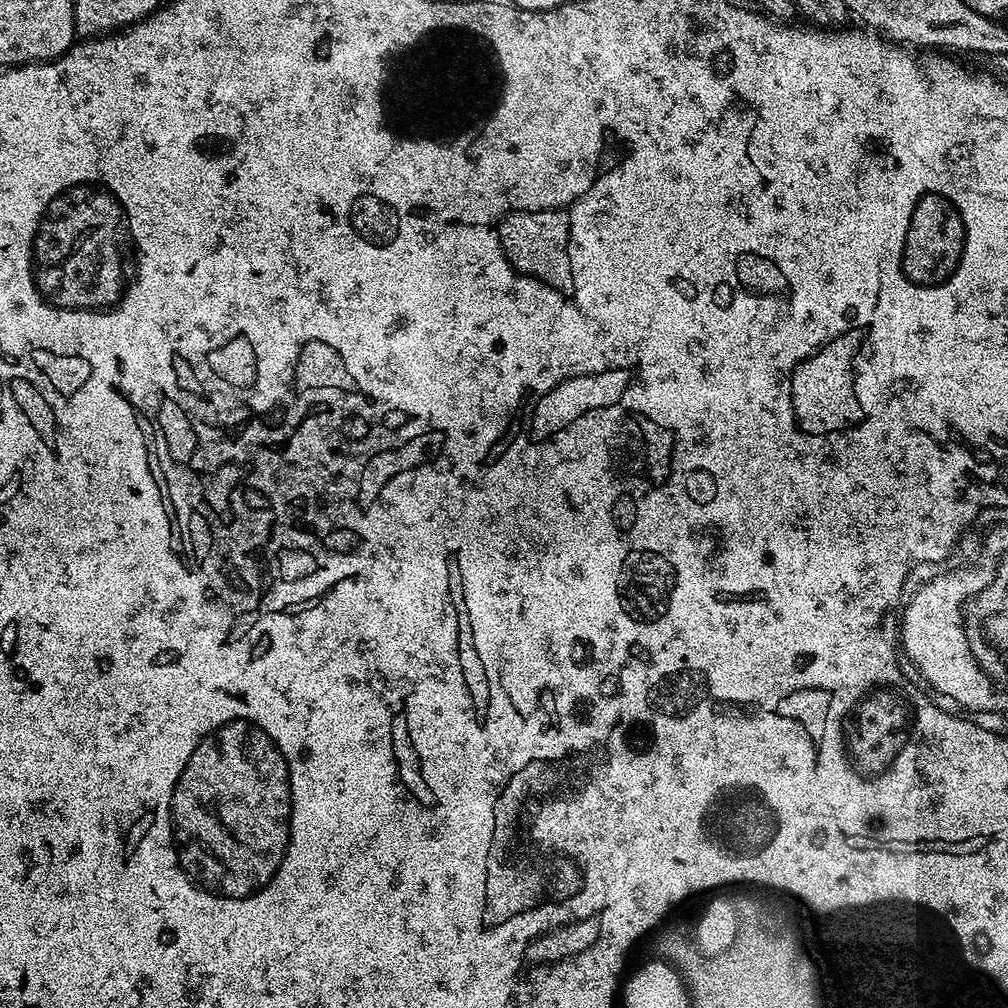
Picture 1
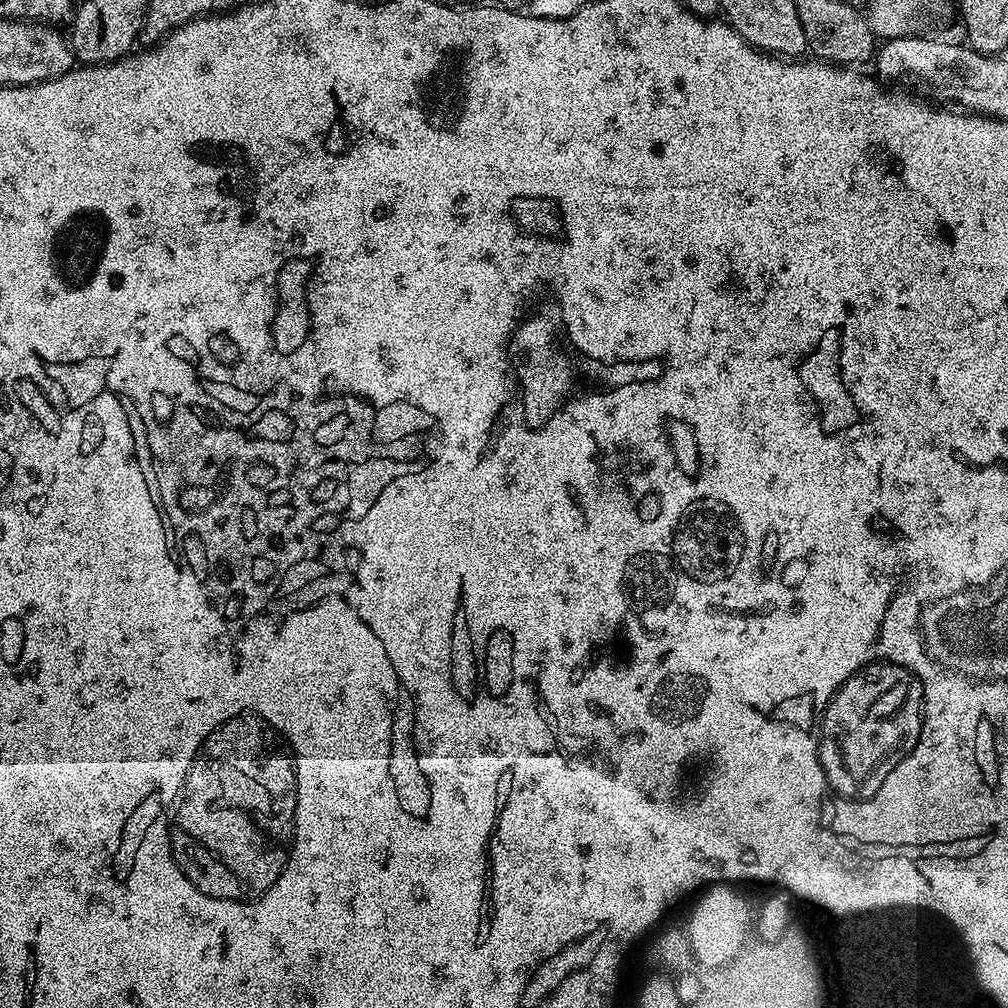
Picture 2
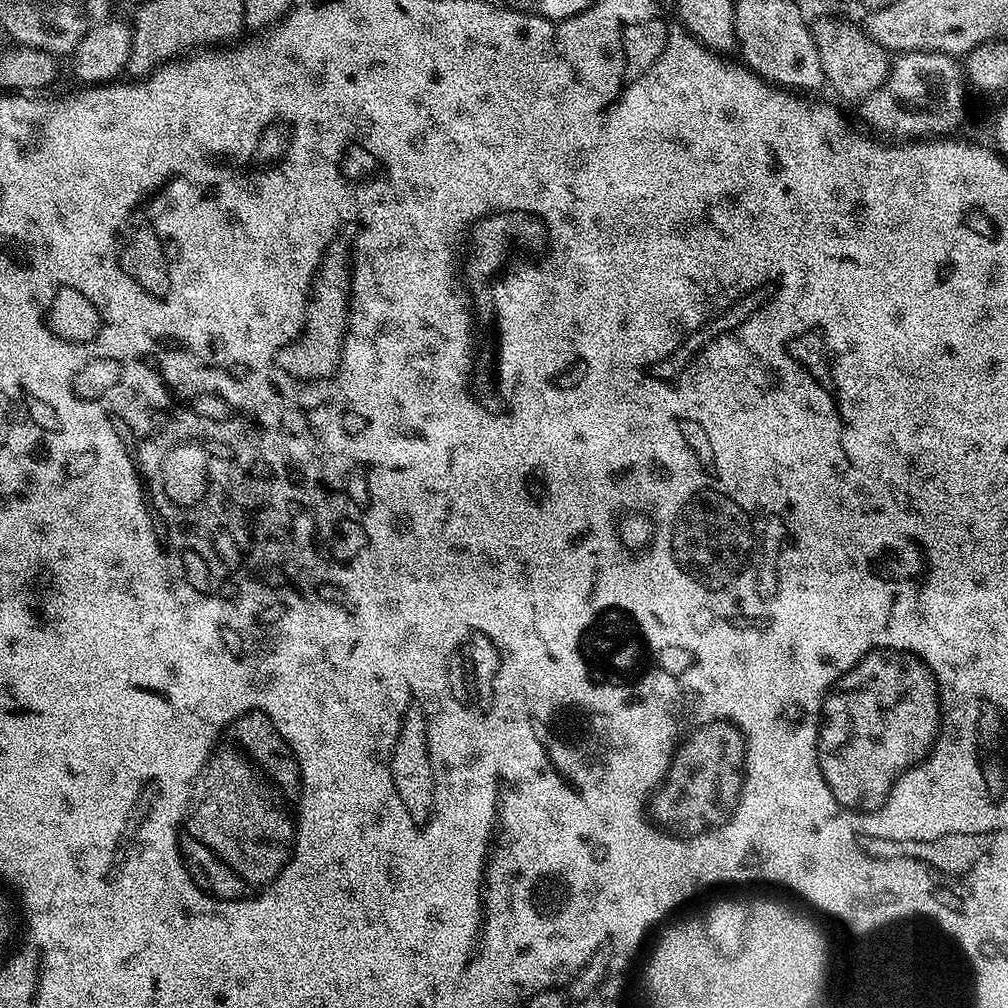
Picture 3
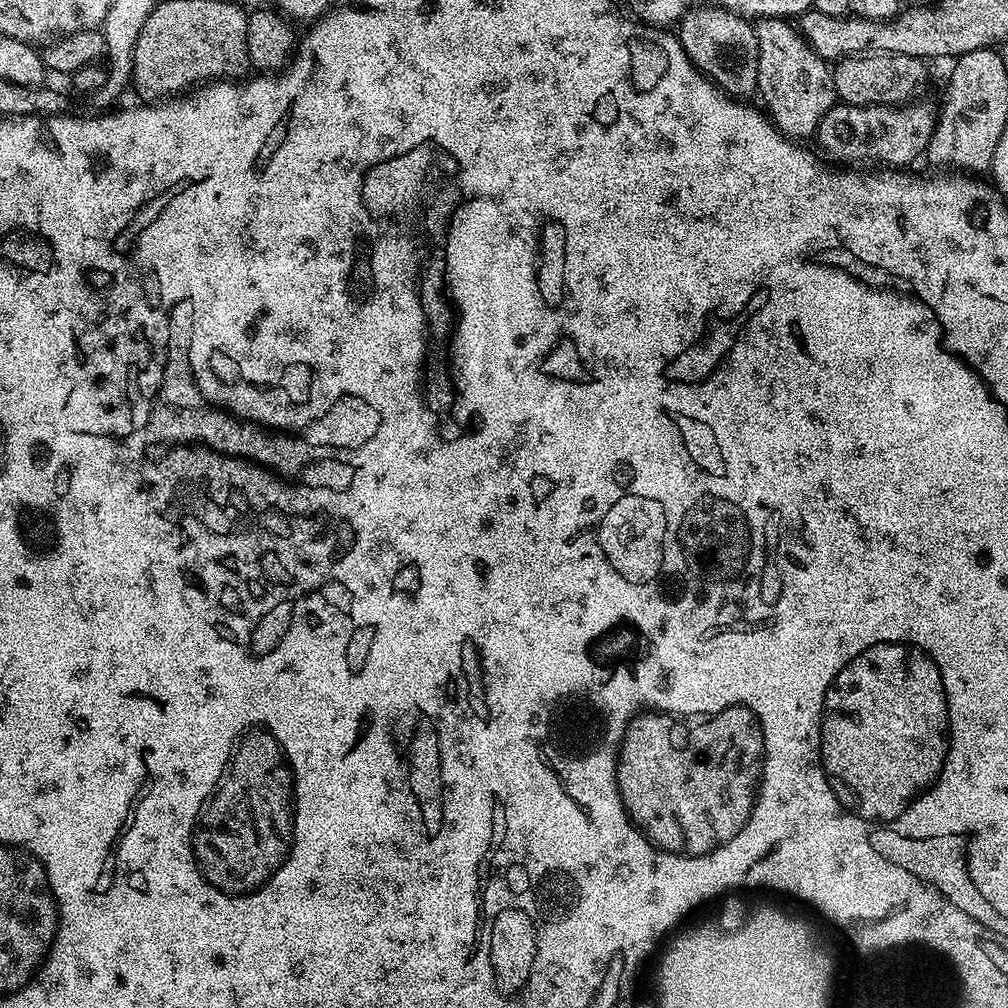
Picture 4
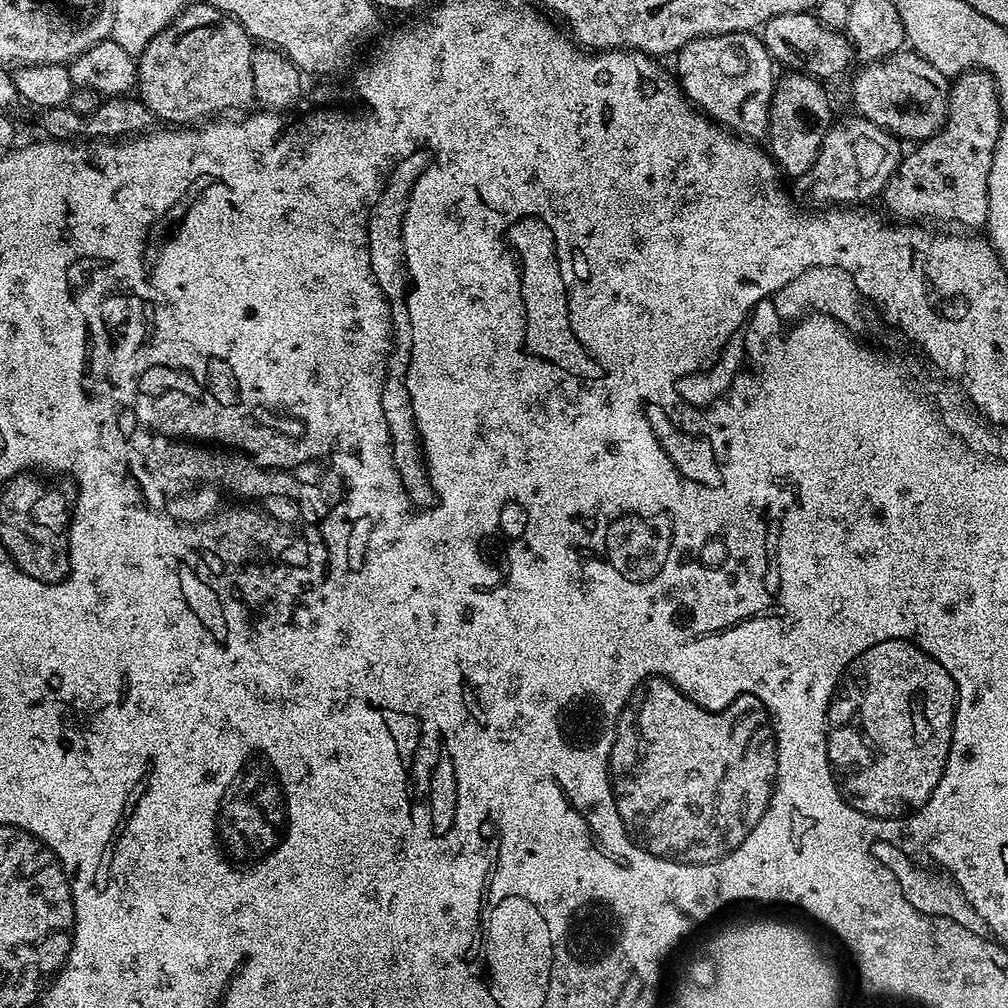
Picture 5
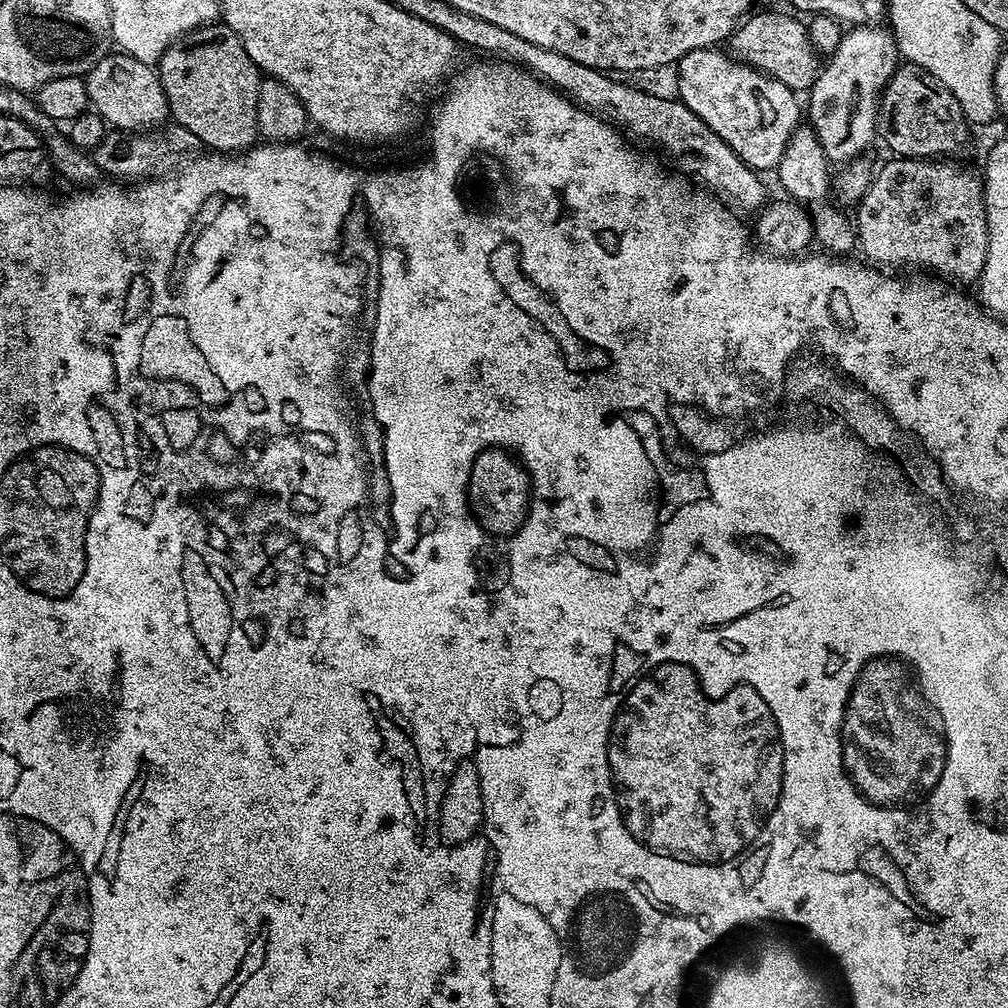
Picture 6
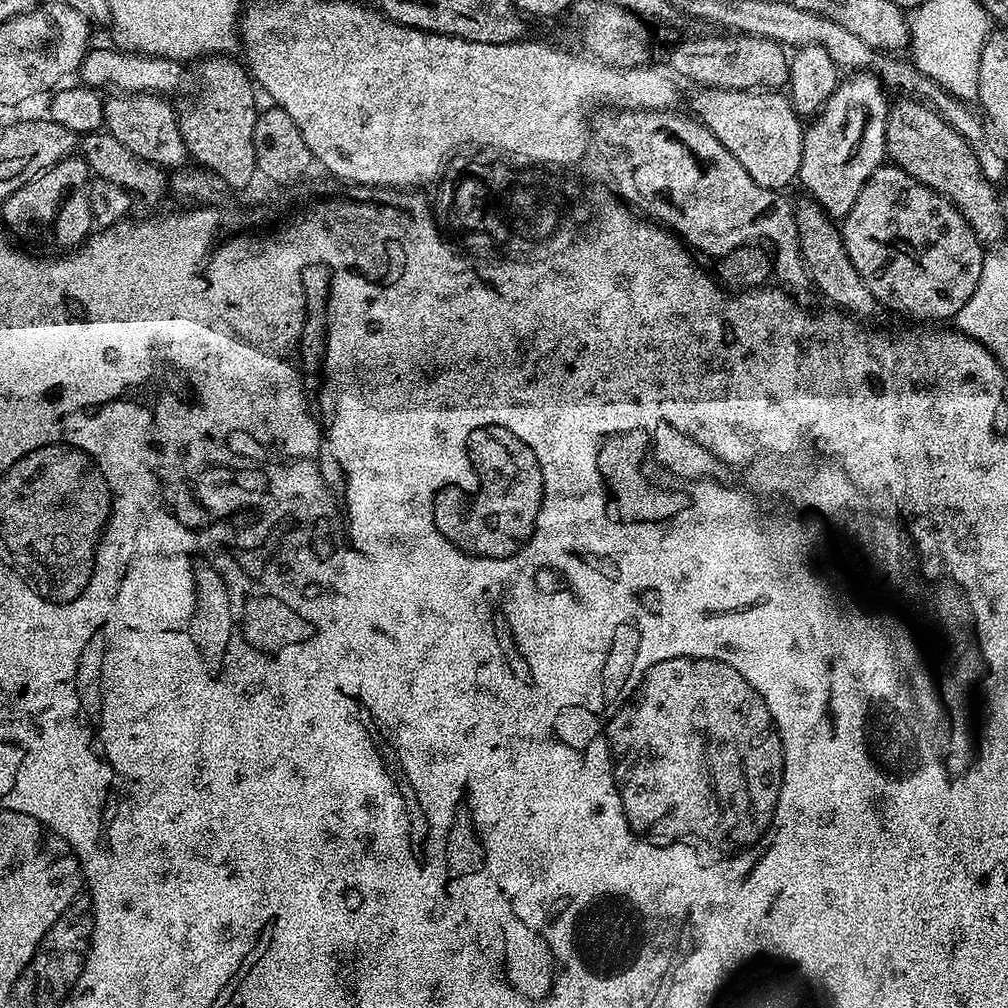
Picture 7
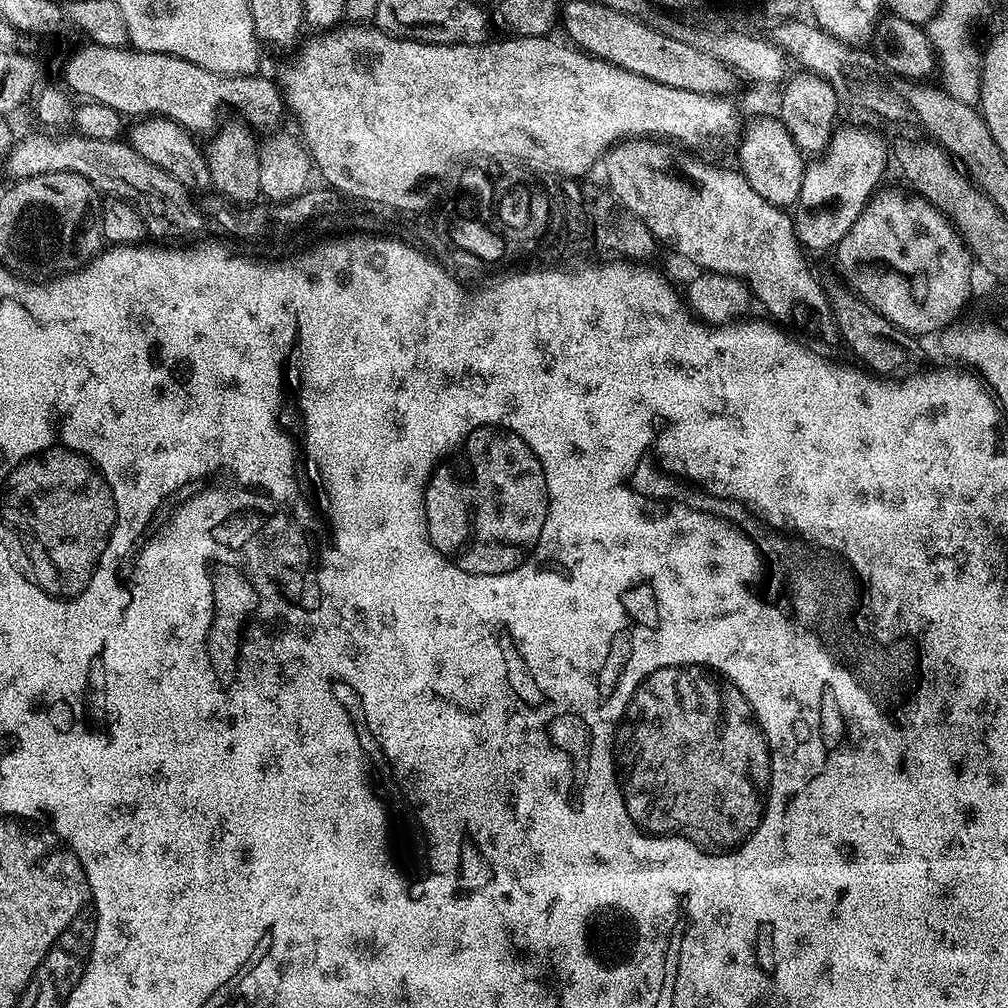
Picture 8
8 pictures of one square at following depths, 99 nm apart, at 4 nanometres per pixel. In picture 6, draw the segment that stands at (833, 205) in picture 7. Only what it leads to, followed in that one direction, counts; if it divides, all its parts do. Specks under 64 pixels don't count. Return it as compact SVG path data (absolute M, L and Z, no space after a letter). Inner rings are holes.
M884 26L849 27L838 42L836 52L827 57L826 63L820 69L820 77L806 93L806 120L833 165L849 165L857 158L863 157L862 154L871 146L872 139L877 139L880 98L888 79L895 74L897 67L896 39Z

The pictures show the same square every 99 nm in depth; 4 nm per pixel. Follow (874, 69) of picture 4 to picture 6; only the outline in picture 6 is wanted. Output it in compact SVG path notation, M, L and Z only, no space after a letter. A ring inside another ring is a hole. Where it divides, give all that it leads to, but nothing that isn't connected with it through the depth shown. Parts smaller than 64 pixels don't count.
M901 63L888 79L880 98L878 136L886 147L900 158L926 160L948 158L960 152L968 140L970 125L958 98L926 70L916 64Z

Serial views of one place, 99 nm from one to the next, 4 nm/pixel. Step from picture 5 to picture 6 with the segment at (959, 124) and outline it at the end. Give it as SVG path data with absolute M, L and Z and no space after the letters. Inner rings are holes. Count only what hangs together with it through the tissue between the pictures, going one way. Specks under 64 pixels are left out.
M892 158L880 173L877 171L871 177L868 189L855 209L856 216L854 212L854 231L859 251L864 251L873 265L885 269L929 268L932 271L929 273L960 286L975 285L983 276L988 249L984 189L977 173L975 176L952 162L948 158Z

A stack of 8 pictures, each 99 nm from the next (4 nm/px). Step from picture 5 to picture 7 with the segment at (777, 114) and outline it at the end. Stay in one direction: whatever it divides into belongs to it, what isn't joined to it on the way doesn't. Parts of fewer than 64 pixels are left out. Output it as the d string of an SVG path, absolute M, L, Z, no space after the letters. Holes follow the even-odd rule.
M804 198L801 204L795 205L796 225L800 235L800 250L804 254L804 262L808 269L811 283L820 287L820 292L839 311L852 318L868 322L876 311L881 311L882 305L866 286L866 282L858 274L851 261L844 237L837 221L825 212L824 207L811 198Z

